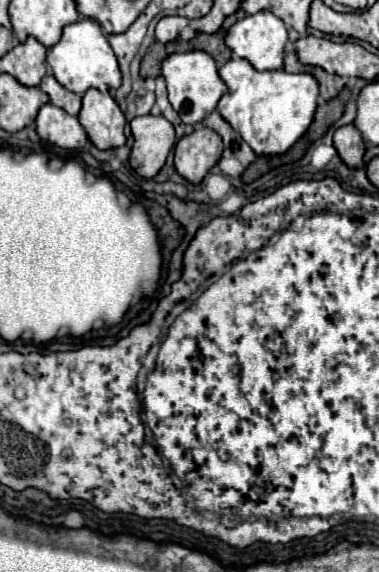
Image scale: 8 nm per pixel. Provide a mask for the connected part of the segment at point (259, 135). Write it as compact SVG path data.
M230 58L218 72L224 84L228 86L228 92L218 102L218 112L258 156L284 154L308 130L318 100L318 82L310 74L290 74L284 70L258 72L250 66L248 60L242 58Z

